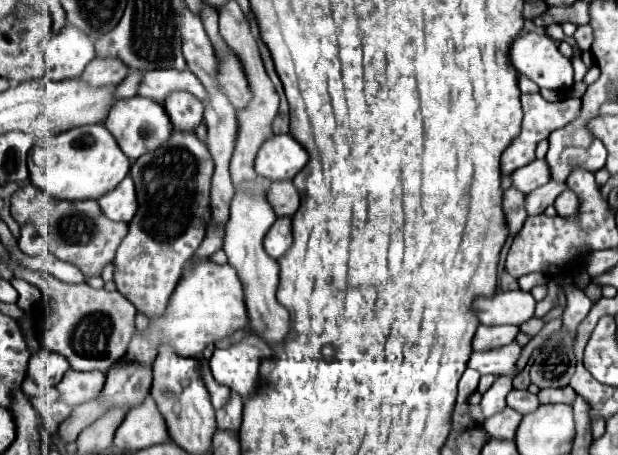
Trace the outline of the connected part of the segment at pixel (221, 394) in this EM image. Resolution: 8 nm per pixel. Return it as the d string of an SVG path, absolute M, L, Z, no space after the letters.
M204 362L204 366L202 366L202 376L204 376L206 388L208 388L208 392L210 392L210 398L212 398L212 406L214 406L214 410L220 410L220 408L228 402L228 398L230 398L230 390L228 390L226 386L218 384L218 382L212 378L210 368L208 368L206 362Z

